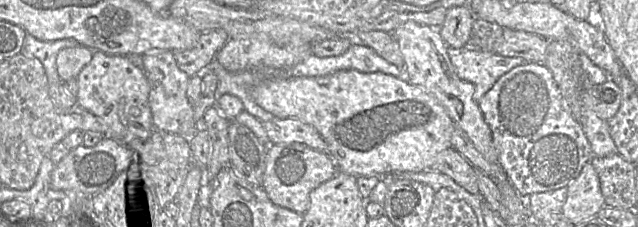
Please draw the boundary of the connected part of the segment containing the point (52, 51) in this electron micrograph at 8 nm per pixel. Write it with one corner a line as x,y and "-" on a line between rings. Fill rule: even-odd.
26,33
21,52
27,56
37,58
43,65
49,85
61,84
62,79
58,75
56,58
63,48
70,48
80,45
75,39
65,38
54,41
41,41

